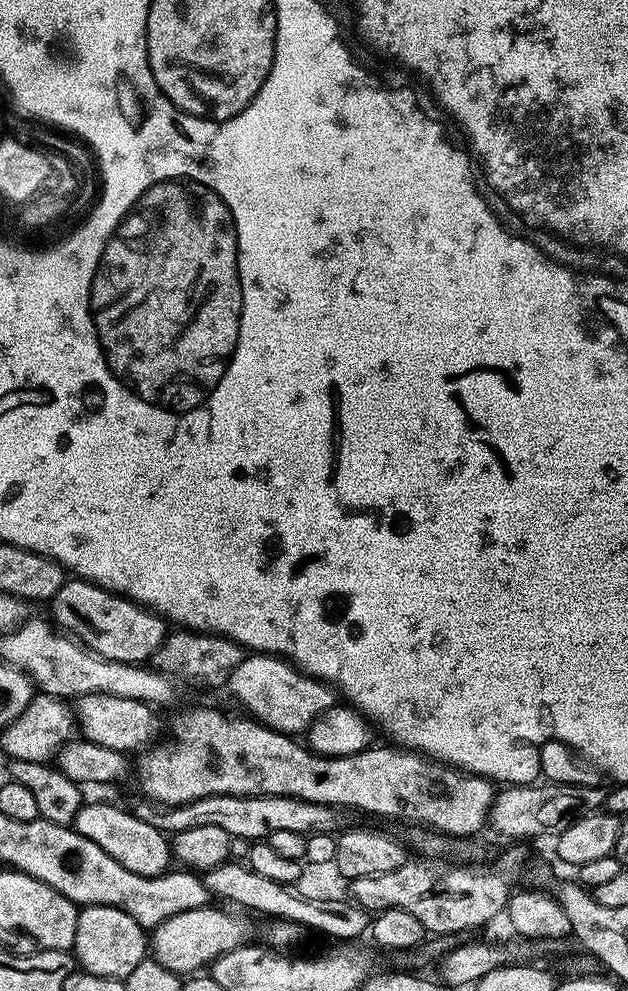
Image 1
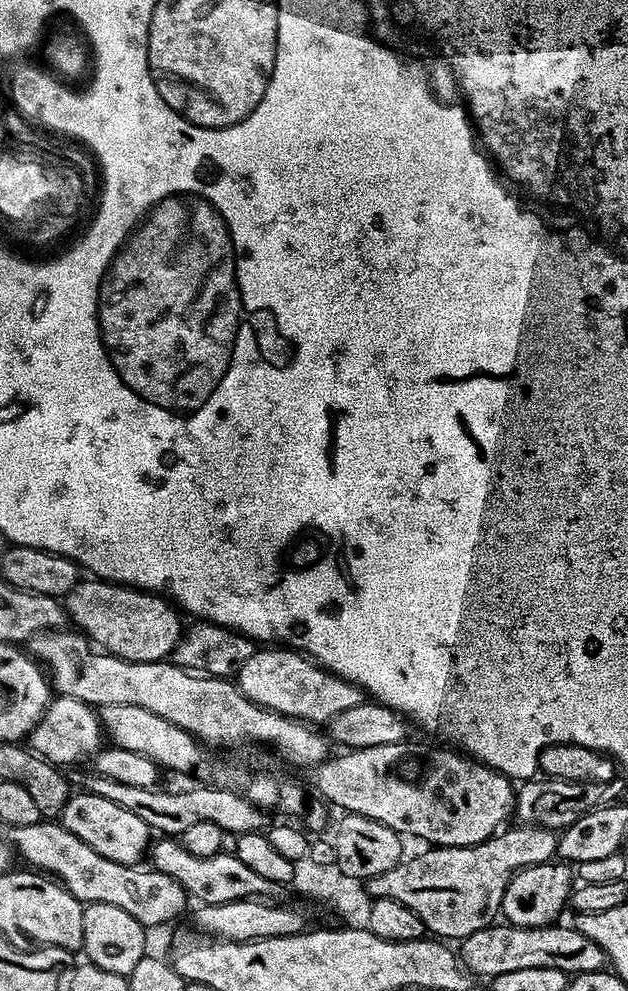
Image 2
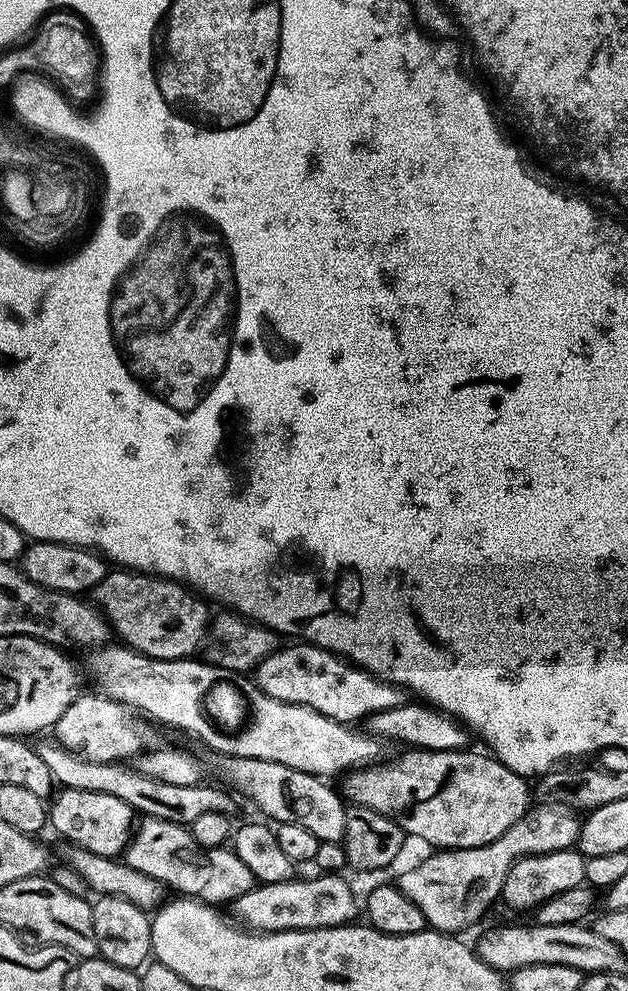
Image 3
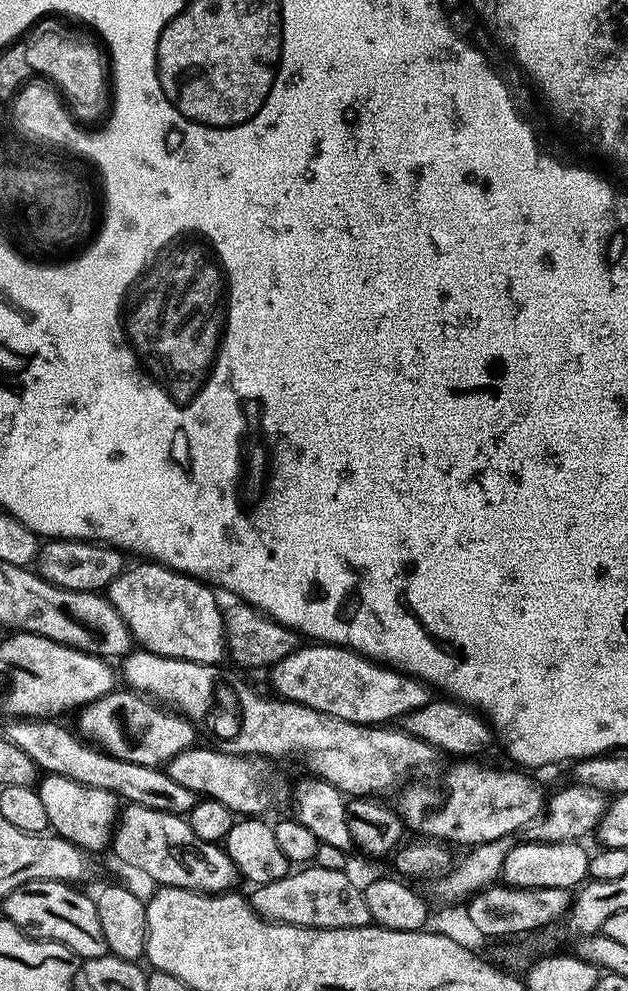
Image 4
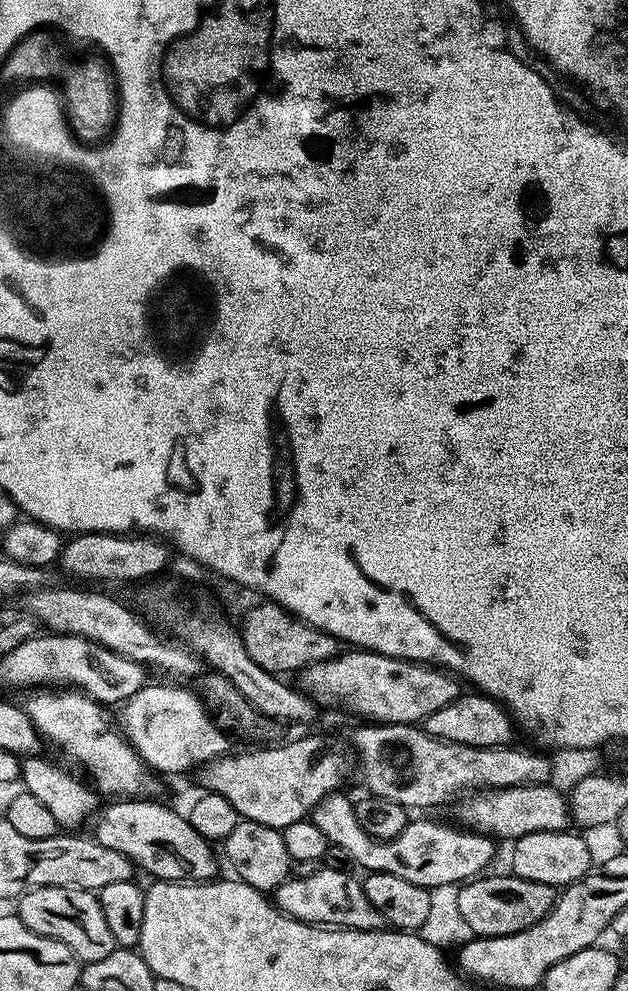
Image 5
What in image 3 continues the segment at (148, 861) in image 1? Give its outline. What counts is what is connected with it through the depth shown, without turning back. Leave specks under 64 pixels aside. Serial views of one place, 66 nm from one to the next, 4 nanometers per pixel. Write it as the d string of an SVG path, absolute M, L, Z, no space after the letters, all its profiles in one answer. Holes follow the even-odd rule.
M60 788L50 804L50 828L62 839L69 840L69 845L99 856L116 858L125 851L132 838L134 813L126 802L122 802L122 798L113 798L111 794L98 794L98 790Z

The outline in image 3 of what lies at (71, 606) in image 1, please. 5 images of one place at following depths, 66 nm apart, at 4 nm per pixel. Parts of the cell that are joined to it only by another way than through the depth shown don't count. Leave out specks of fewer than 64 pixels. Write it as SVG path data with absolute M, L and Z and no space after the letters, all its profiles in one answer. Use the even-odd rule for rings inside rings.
M112 570L94 589L94 603L123 643L150 658L181 660L201 651L210 627L209 601L178 580L135 570Z

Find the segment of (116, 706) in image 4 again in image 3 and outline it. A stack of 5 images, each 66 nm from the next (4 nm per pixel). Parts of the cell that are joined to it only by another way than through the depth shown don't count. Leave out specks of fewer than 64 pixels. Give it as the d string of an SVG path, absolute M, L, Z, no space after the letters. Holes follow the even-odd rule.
M82 694L70 706L66 706L66 714L58 718L54 736L63 748L94 762L128 762L149 751L161 743L157 725L145 718L129 704L111 700L109 696Z

